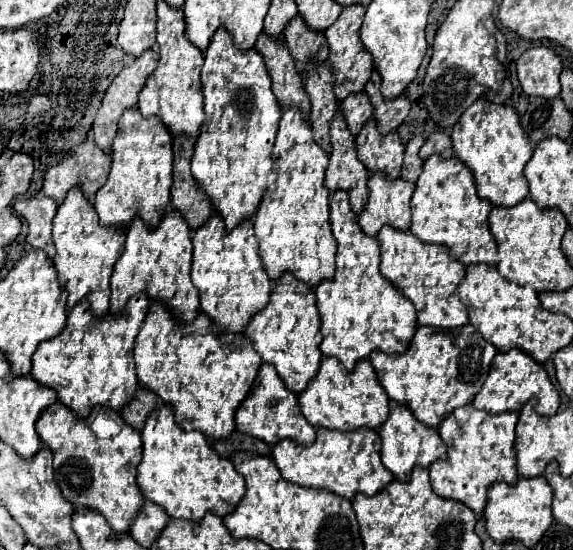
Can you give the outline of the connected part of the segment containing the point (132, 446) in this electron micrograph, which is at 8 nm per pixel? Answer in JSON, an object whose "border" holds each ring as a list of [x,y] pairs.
{"border":[[[56,401],[40,413],[36,431],[54,455],[54,475],[64,497],[74,507],[90,507],[98,511],[116,531],[128,531],[130,519],[136,515],[144,499],[136,485],[136,467],[142,459],[142,439],[140,431],[128,425],[120,413],[110,411],[110,417],[120,425],[120,433],[112,439],[92,437],[90,425],[80,421],[70,407]]]}

